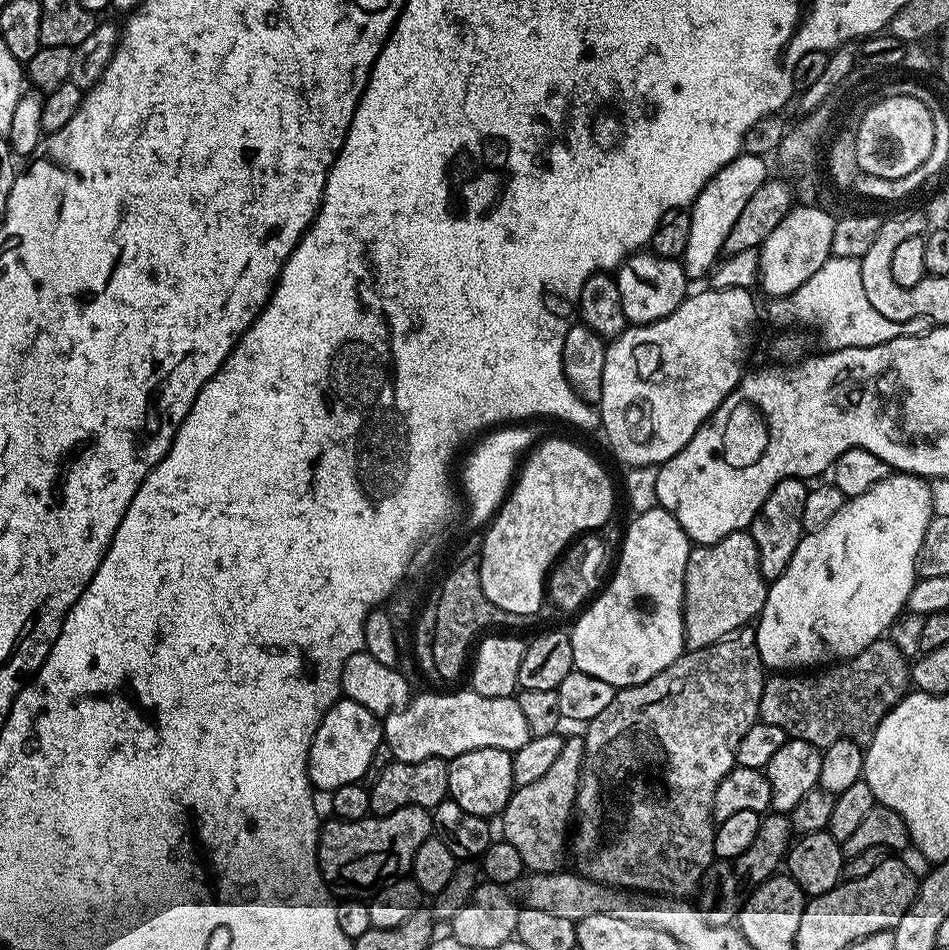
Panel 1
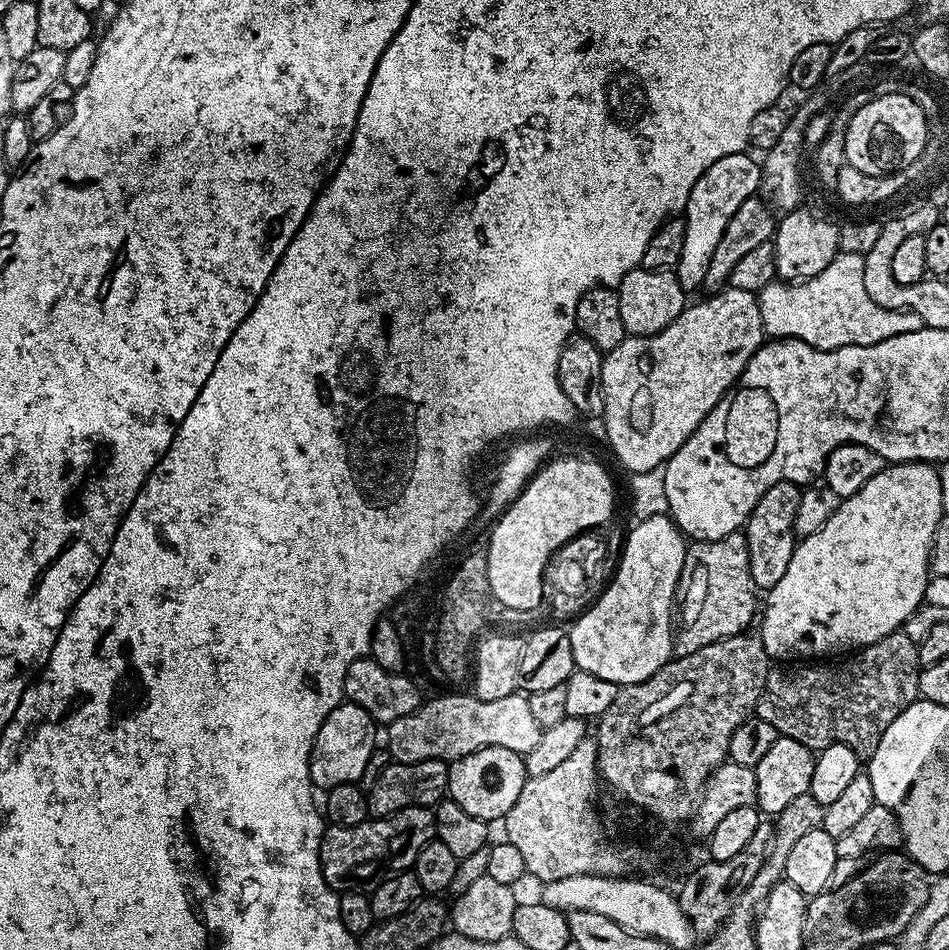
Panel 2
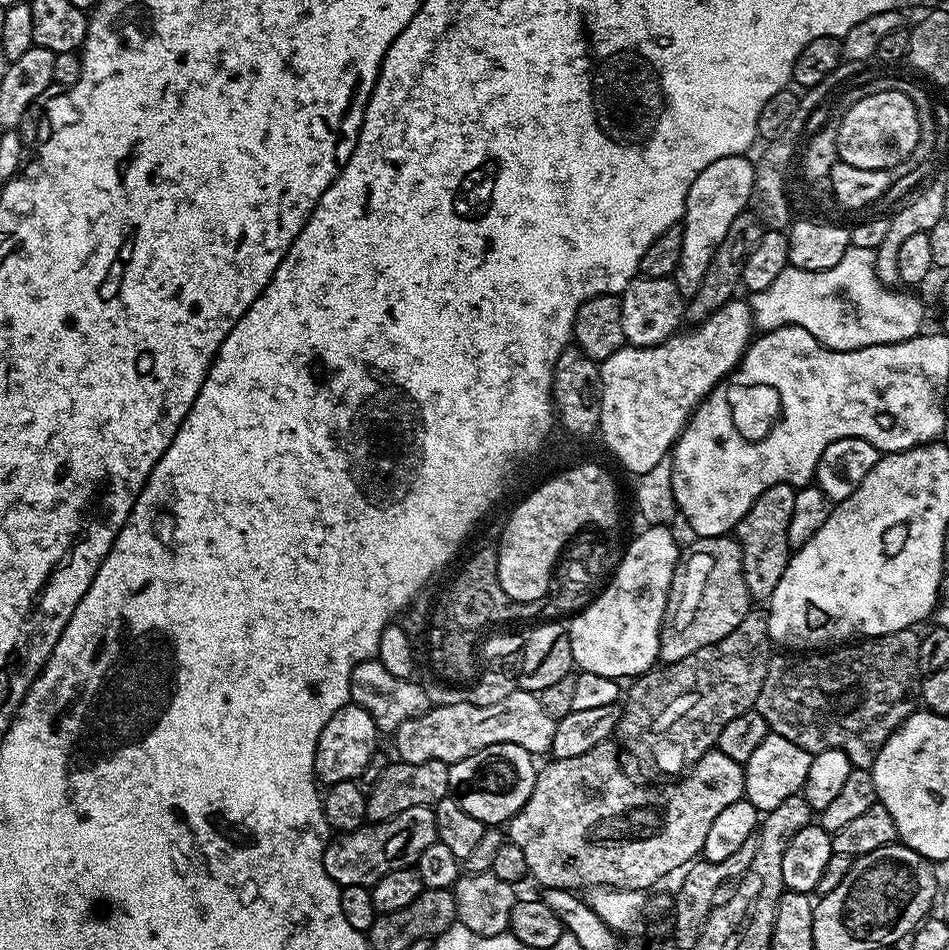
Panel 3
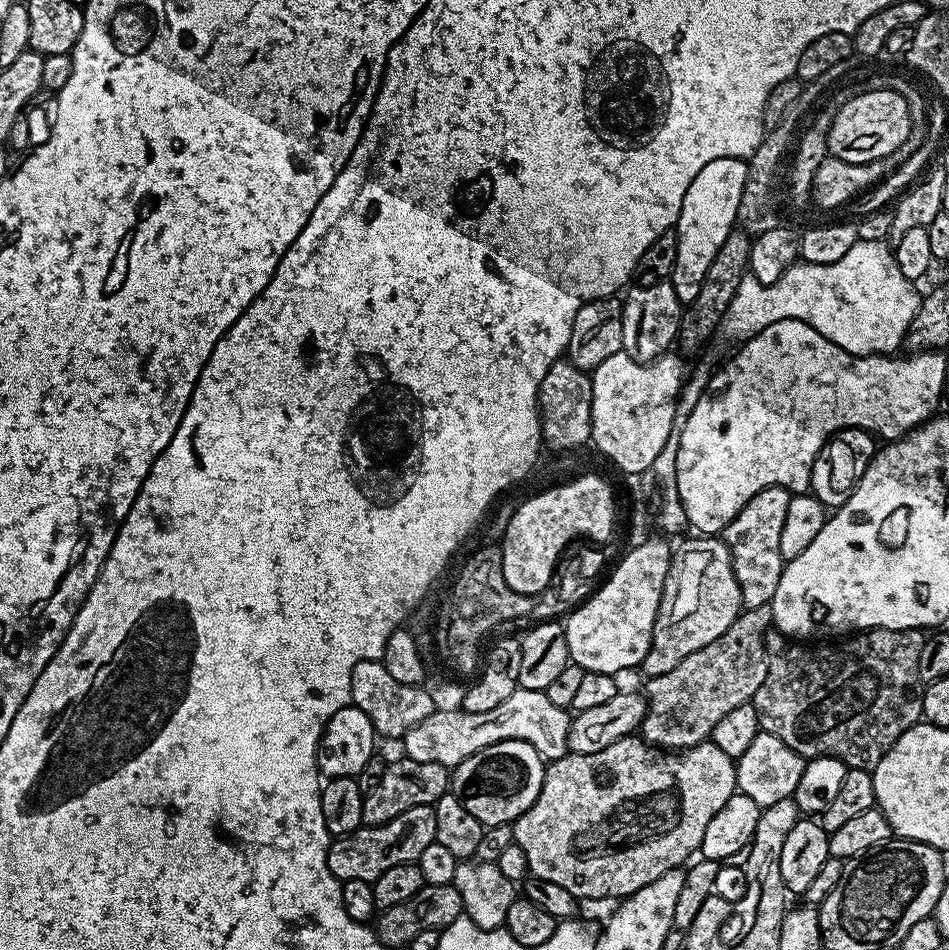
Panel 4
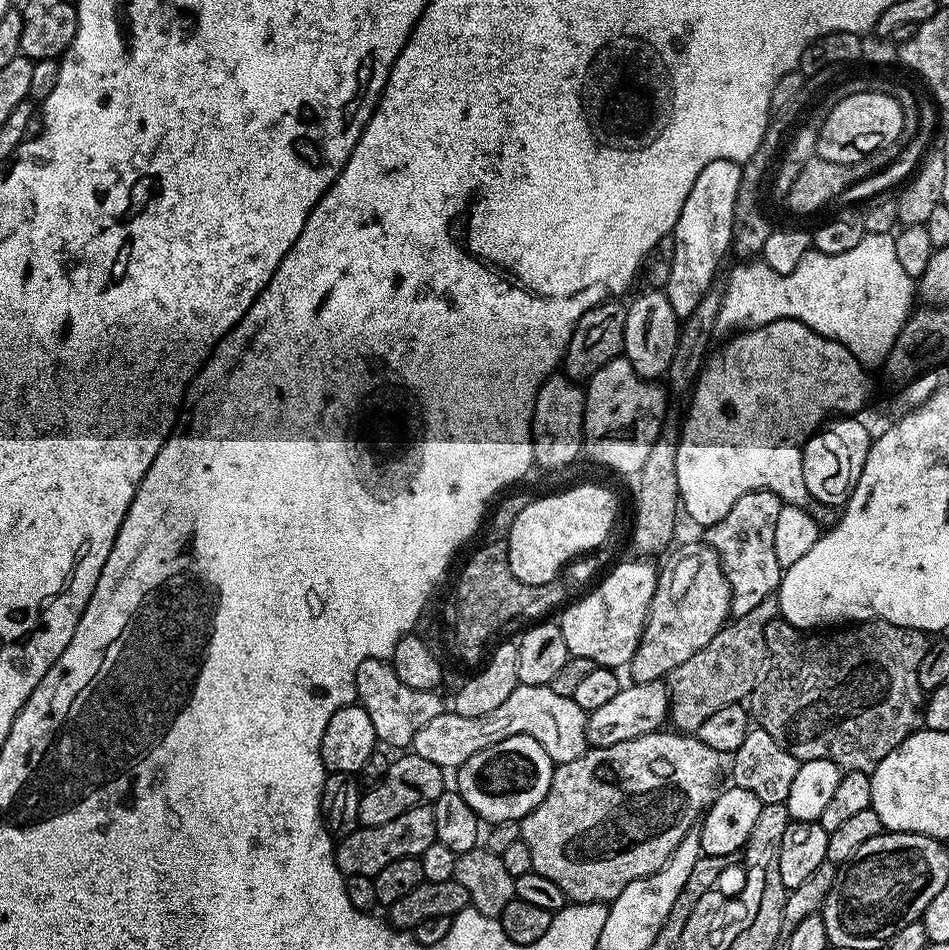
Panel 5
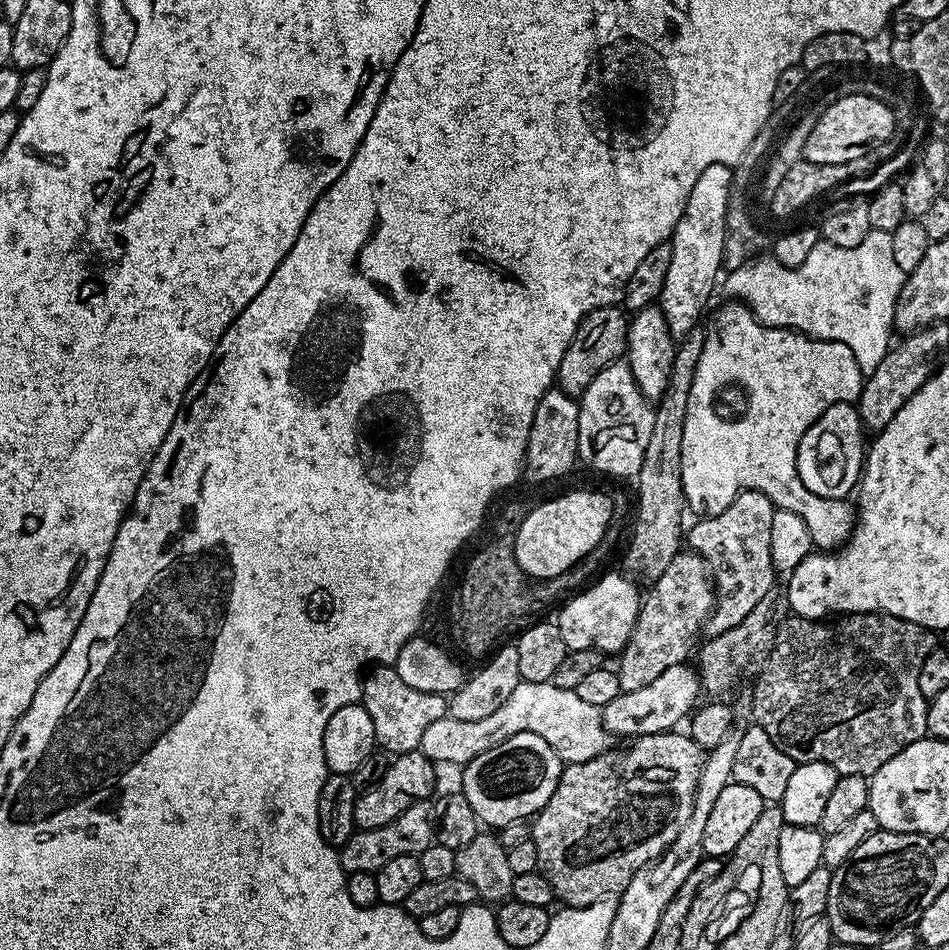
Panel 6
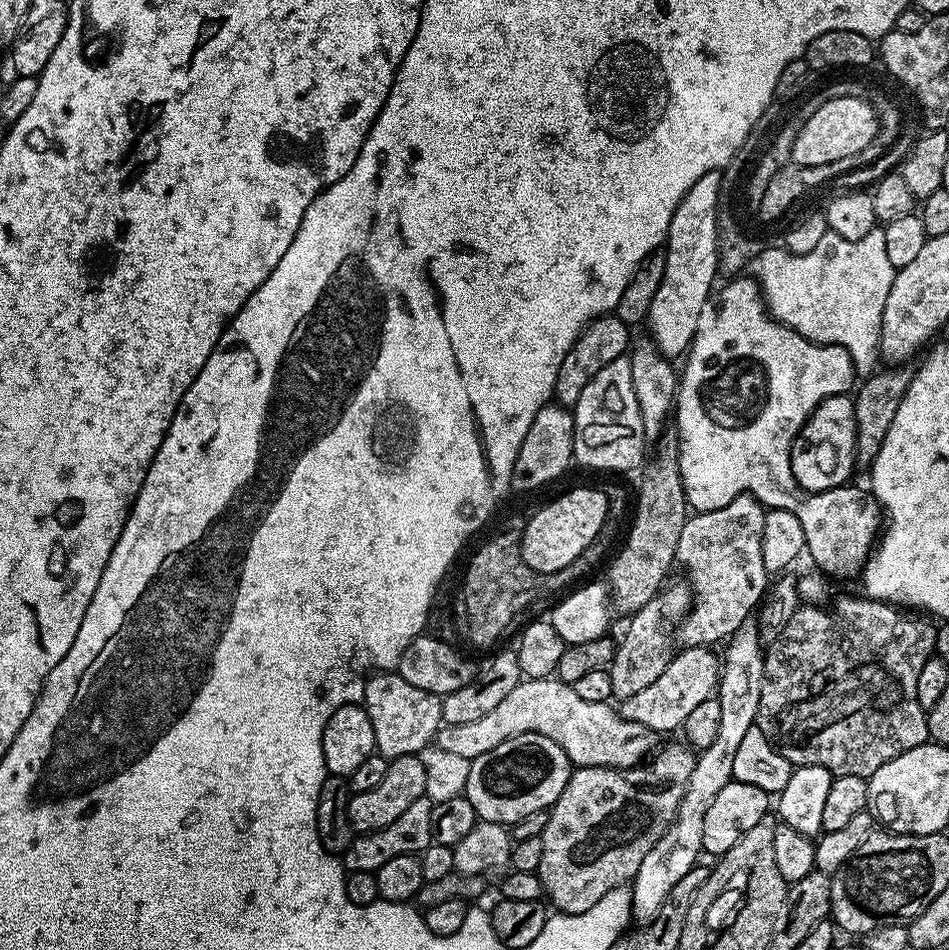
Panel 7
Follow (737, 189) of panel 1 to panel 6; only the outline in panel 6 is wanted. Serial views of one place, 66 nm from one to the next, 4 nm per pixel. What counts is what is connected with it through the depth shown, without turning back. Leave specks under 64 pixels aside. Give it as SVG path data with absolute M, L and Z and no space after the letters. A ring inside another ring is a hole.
M729 165L706 166L702 174L698 174L698 182L694 182L694 190L690 190L686 210L672 231L670 270L666 270L666 286L662 286L658 307L664 311L666 326L674 338L684 336L701 323L700 315L712 291L715 288L717 291L716 275L722 272L724 234L729 229L726 216L731 178L732 168Z

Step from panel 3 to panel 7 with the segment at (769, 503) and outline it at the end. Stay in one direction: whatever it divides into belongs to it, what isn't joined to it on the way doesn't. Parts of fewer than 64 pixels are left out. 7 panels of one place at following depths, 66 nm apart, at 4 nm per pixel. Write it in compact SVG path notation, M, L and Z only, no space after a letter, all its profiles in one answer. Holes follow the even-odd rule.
M742 495L738 498L734 498L726 506L722 506L718 510L710 510L709 512L696 512L689 515L685 519L682 526L682 534L678 537L678 550L676 551L676 564L679 567L684 567L688 571L688 577L686 577L687 583L692 589L692 607L689 608L688 613L682 617L682 619L675 625L674 628L674 640L681 649L685 648L702 648L705 646L716 646L716 643L727 641L732 637L735 632L743 626L743 624L749 623L750 617L748 616L757 611L758 605L763 601L769 587L770 587L770 574L766 570L766 562L762 562L762 526L766 526L765 507L756 499L755 496Z

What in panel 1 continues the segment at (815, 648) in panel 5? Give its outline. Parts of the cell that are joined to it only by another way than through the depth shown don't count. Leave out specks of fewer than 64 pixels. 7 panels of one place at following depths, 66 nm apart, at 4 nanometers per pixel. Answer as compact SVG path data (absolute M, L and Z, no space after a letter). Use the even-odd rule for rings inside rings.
M891 639L876 640L866 650L856 656L825 667L817 676L812 674L772 674L764 681L762 698L760 699L759 719L766 724L782 726L789 737L805 740L823 750L839 740L863 741L871 737L882 718L896 705L910 688L910 660L905 653L898 650Z

